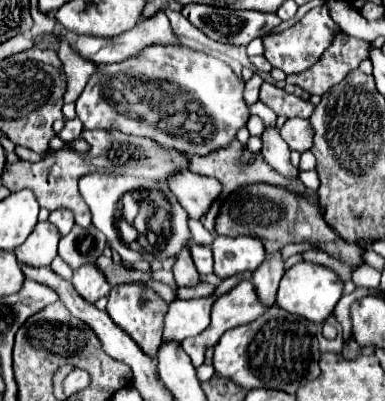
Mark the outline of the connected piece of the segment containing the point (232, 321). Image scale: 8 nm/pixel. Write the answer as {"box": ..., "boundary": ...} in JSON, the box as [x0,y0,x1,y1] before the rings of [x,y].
{"box":[181,280,265,368],"boundary":[[[243,280],[239,282],[233,290],[225,292],[223,296],[219,296],[215,302],[213,302],[213,310],[211,310],[211,324],[199,334],[199,336],[193,336],[193,338],[187,338],[181,342],[181,348],[185,350],[185,354],[191,358],[191,364],[195,368],[199,368],[205,360],[205,350],[215,346],[219,342],[219,338],[235,328],[235,326],[241,326],[241,324],[249,324],[253,322],[255,318],[259,318],[261,314],[265,314],[265,306],[261,306],[261,300],[257,298],[257,290],[253,290],[253,282],[251,280]]]}

